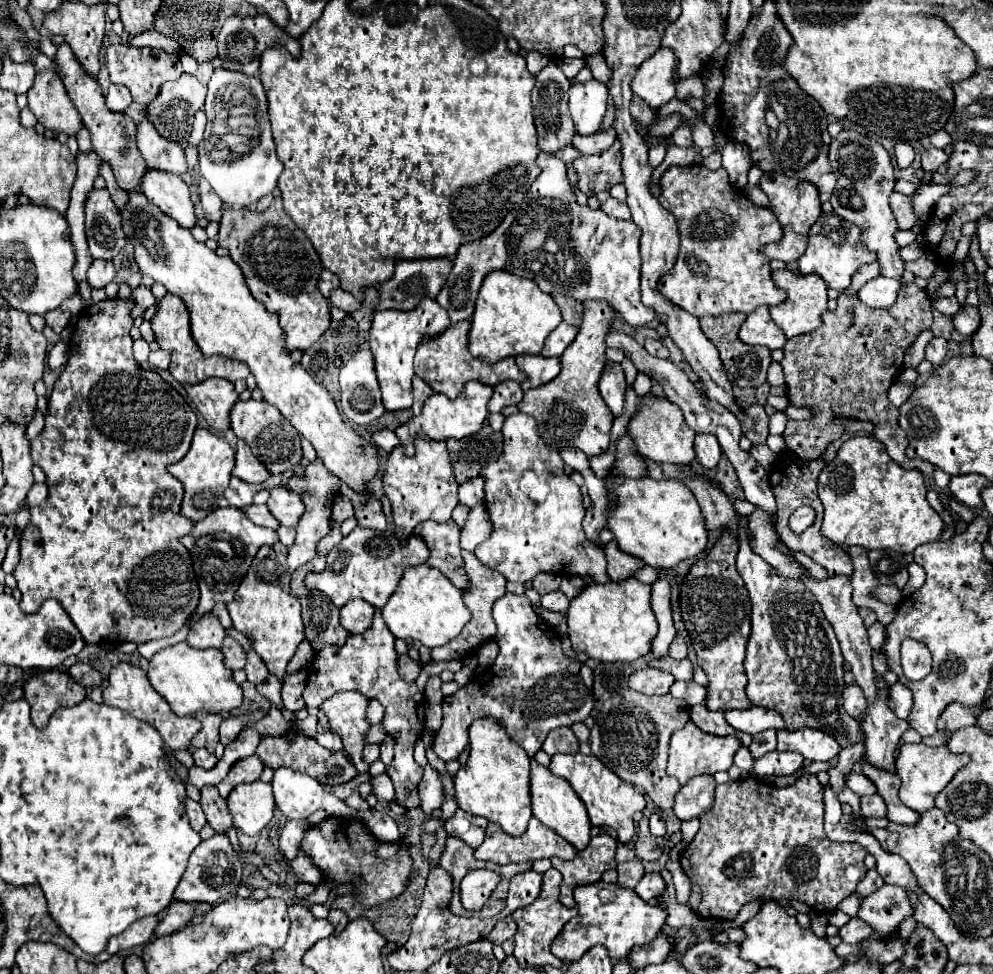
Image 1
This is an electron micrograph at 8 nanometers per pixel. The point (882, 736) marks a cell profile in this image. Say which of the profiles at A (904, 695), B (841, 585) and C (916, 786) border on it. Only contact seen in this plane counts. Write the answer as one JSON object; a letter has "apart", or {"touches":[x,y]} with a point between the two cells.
{"A":{"touches":[891,707]},"B":{"touches":[876,689]},"C":{"touches":[895,757]}}

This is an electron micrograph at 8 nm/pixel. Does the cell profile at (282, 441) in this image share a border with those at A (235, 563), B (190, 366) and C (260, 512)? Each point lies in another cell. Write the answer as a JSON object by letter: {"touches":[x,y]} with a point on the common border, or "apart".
{"A":"apart","B":"apart","C":"apart"}

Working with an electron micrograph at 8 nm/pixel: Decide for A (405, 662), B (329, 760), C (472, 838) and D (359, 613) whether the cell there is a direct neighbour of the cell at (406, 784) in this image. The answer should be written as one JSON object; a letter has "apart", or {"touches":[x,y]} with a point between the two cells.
{"A":{"touches":[399,673]},"B":"apart","C":"apart","D":{"touches":[366,628]}}

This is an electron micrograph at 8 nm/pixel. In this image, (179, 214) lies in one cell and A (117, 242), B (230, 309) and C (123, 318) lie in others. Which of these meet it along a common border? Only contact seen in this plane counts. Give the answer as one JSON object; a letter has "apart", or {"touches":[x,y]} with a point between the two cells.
{"A":"apart","B":{"touches":[163,211]},"C":"apart"}

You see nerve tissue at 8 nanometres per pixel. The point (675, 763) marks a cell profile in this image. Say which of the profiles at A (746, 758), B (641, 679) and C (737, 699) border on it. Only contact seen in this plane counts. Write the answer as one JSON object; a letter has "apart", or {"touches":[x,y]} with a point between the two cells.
{"A":{"touches":[735,753]},"B":"apart","C":"apart"}

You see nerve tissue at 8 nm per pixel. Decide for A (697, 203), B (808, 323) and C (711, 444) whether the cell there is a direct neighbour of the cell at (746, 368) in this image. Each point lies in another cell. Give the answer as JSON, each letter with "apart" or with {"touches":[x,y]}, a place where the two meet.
{"A":{"touches":[723,314]},"B":"apart","C":"apart"}

